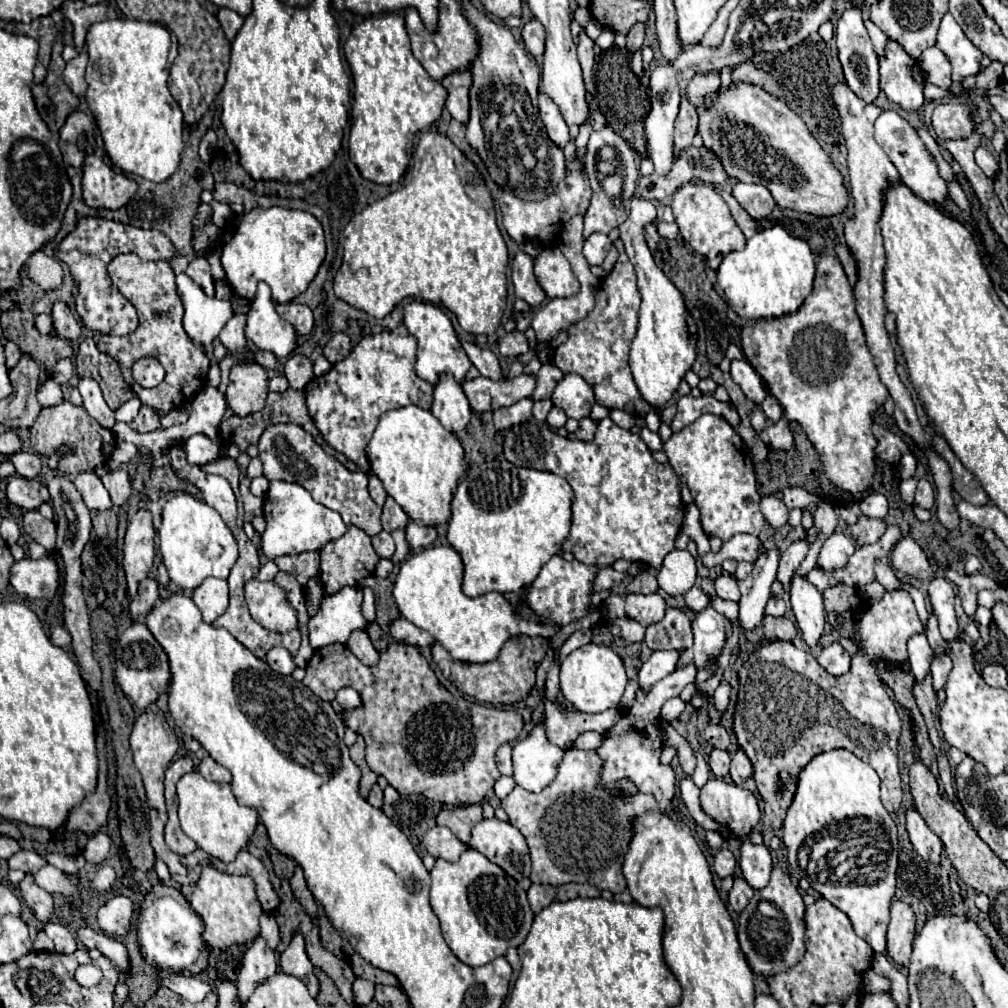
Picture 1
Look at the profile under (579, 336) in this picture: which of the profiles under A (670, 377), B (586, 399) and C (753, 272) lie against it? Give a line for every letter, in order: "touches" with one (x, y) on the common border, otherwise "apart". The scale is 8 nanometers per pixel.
A: touches (636, 325)
B: touches (585, 381)
C: apart

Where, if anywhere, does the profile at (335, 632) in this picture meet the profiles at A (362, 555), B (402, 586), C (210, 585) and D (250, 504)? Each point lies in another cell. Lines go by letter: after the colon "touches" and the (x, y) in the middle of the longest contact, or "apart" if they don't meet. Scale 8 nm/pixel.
A: touches (341, 587)
B: apart
C: apart
D: apart

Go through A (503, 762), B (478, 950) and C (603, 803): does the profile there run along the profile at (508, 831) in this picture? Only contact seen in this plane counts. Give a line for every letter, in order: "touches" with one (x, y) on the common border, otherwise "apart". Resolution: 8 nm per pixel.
A: apart
B: touches (493, 862)
C: touches (526, 844)

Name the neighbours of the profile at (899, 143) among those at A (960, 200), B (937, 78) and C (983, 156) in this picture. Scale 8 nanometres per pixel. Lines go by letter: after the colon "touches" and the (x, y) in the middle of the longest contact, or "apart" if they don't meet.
A: touches (947, 191)
B: apart
C: apart

